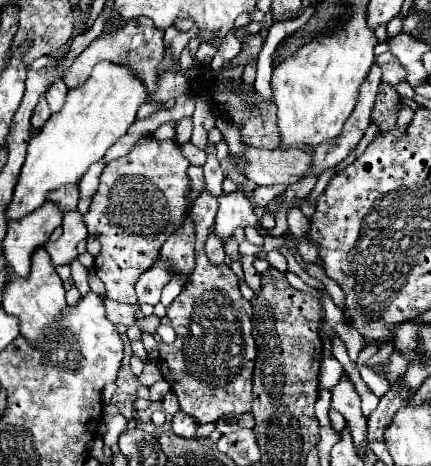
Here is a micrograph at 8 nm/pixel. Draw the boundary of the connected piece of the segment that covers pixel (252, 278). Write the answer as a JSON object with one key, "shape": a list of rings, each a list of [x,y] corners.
{"shape":[[[239,254],[239,262],[243,264],[243,274],[245,274],[245,282],[251,286],[251,290],[255,294],[259,294],[259,280],[261,280],[261,274],[253,268],[253,256],[245,256],[245,254]]]}

